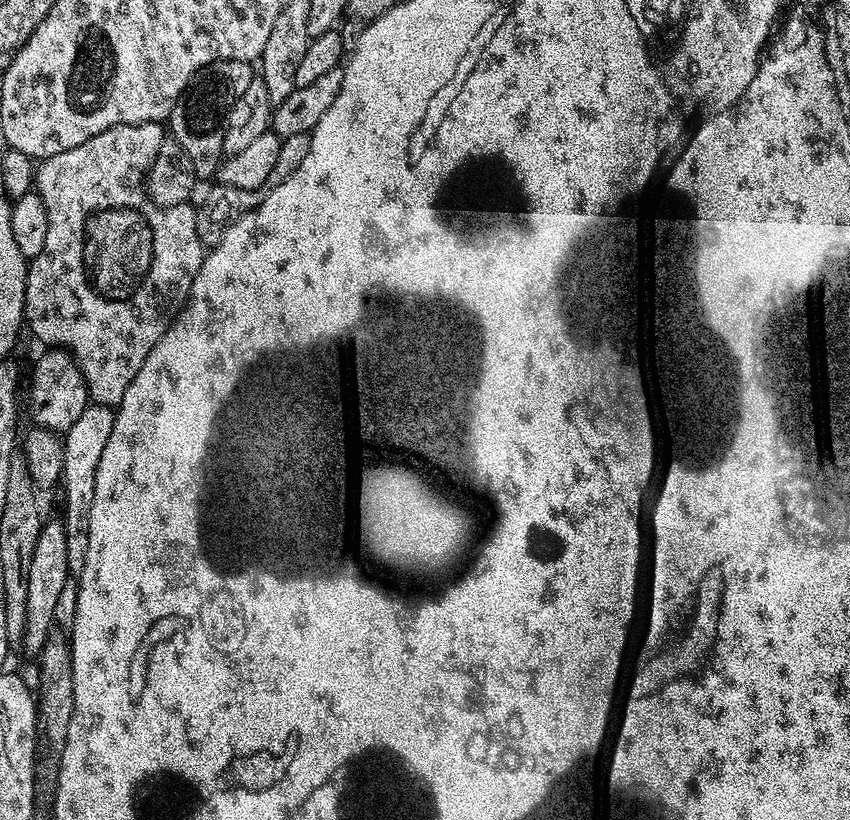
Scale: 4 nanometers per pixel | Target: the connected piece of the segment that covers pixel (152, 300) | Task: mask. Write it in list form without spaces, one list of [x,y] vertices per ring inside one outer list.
[[[163,123],[155,124],[119,124],[113,128],[94,134],[82,146],[74,146],[70,150],[62,150],[62,154],[54,154],[50,158],[39,161],[34,191],[42,198],[46,206],[46,246],[42,246],[42,254],[31,257],[26,278],[26,294],[24,295],[24,318],[26,328],[33,332],[44,346],[62,348],[69,352],[80,367],[80,373],[88,387],[88,399],[93,404],[104,404],[115,409],[122,402],[134,374],[142,370],[142,362],[146,362],[146,354],[154,350],[158,338],[166,334],[166,330],[180,314],[181,308],[188,302],[192,283],[204,261],[206,245],[198,238],[198,222],[196,208],[191,203],[178,206],[161,206],[152,199],[142,187],[146,173],[156,160],[158,150],[166,139],[166,128]]]

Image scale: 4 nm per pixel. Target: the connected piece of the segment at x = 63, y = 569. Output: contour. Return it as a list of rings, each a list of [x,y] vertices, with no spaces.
[[[45,519],[40,526],[38,543],[30,558],[30,574],[26,574],[26,630],[22,634],[19,647],[32,658],[39,657],[46,638],[54,630],[52,619],[56,616],[56,607],[64,596],[64,587],[68,584],[70,573],[66,558],[66,530],[63,519]]]

